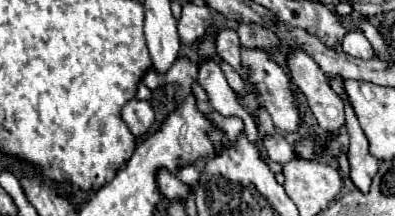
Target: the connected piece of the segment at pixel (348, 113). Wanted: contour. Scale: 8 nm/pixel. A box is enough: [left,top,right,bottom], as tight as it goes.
[345,106,379,194]

